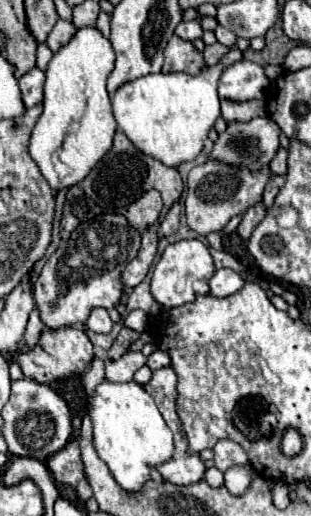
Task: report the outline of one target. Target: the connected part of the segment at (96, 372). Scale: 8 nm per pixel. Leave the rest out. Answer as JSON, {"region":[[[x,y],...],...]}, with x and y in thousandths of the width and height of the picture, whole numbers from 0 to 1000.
{"region":[[[302,690],[283,717],[264,725],[264,740],[270,740],[270,752],[283,764],[289,764],[289,756],[302,756],[302,748],[315,748],[315,740],[328,740],[334,713],[341,713],[341,702],[328,694]]]}

